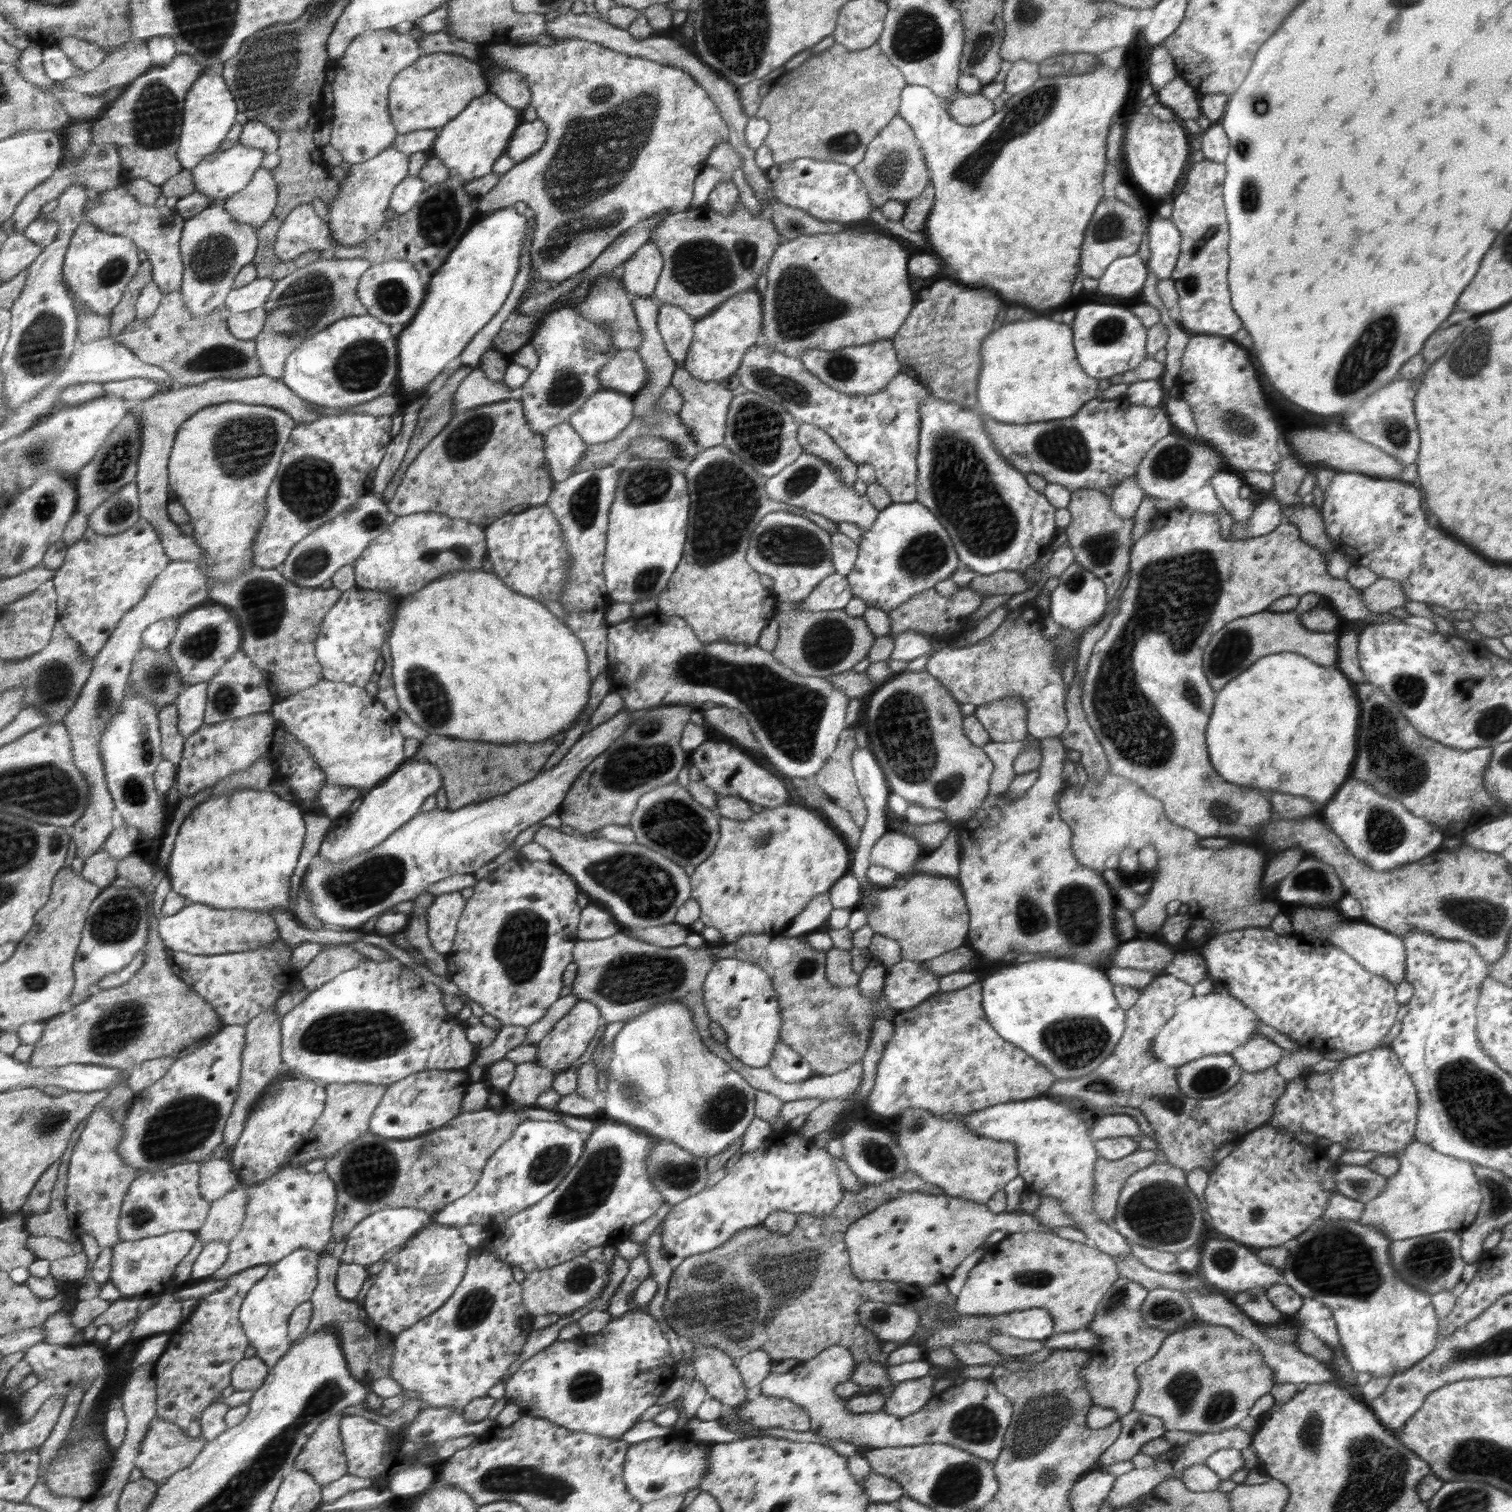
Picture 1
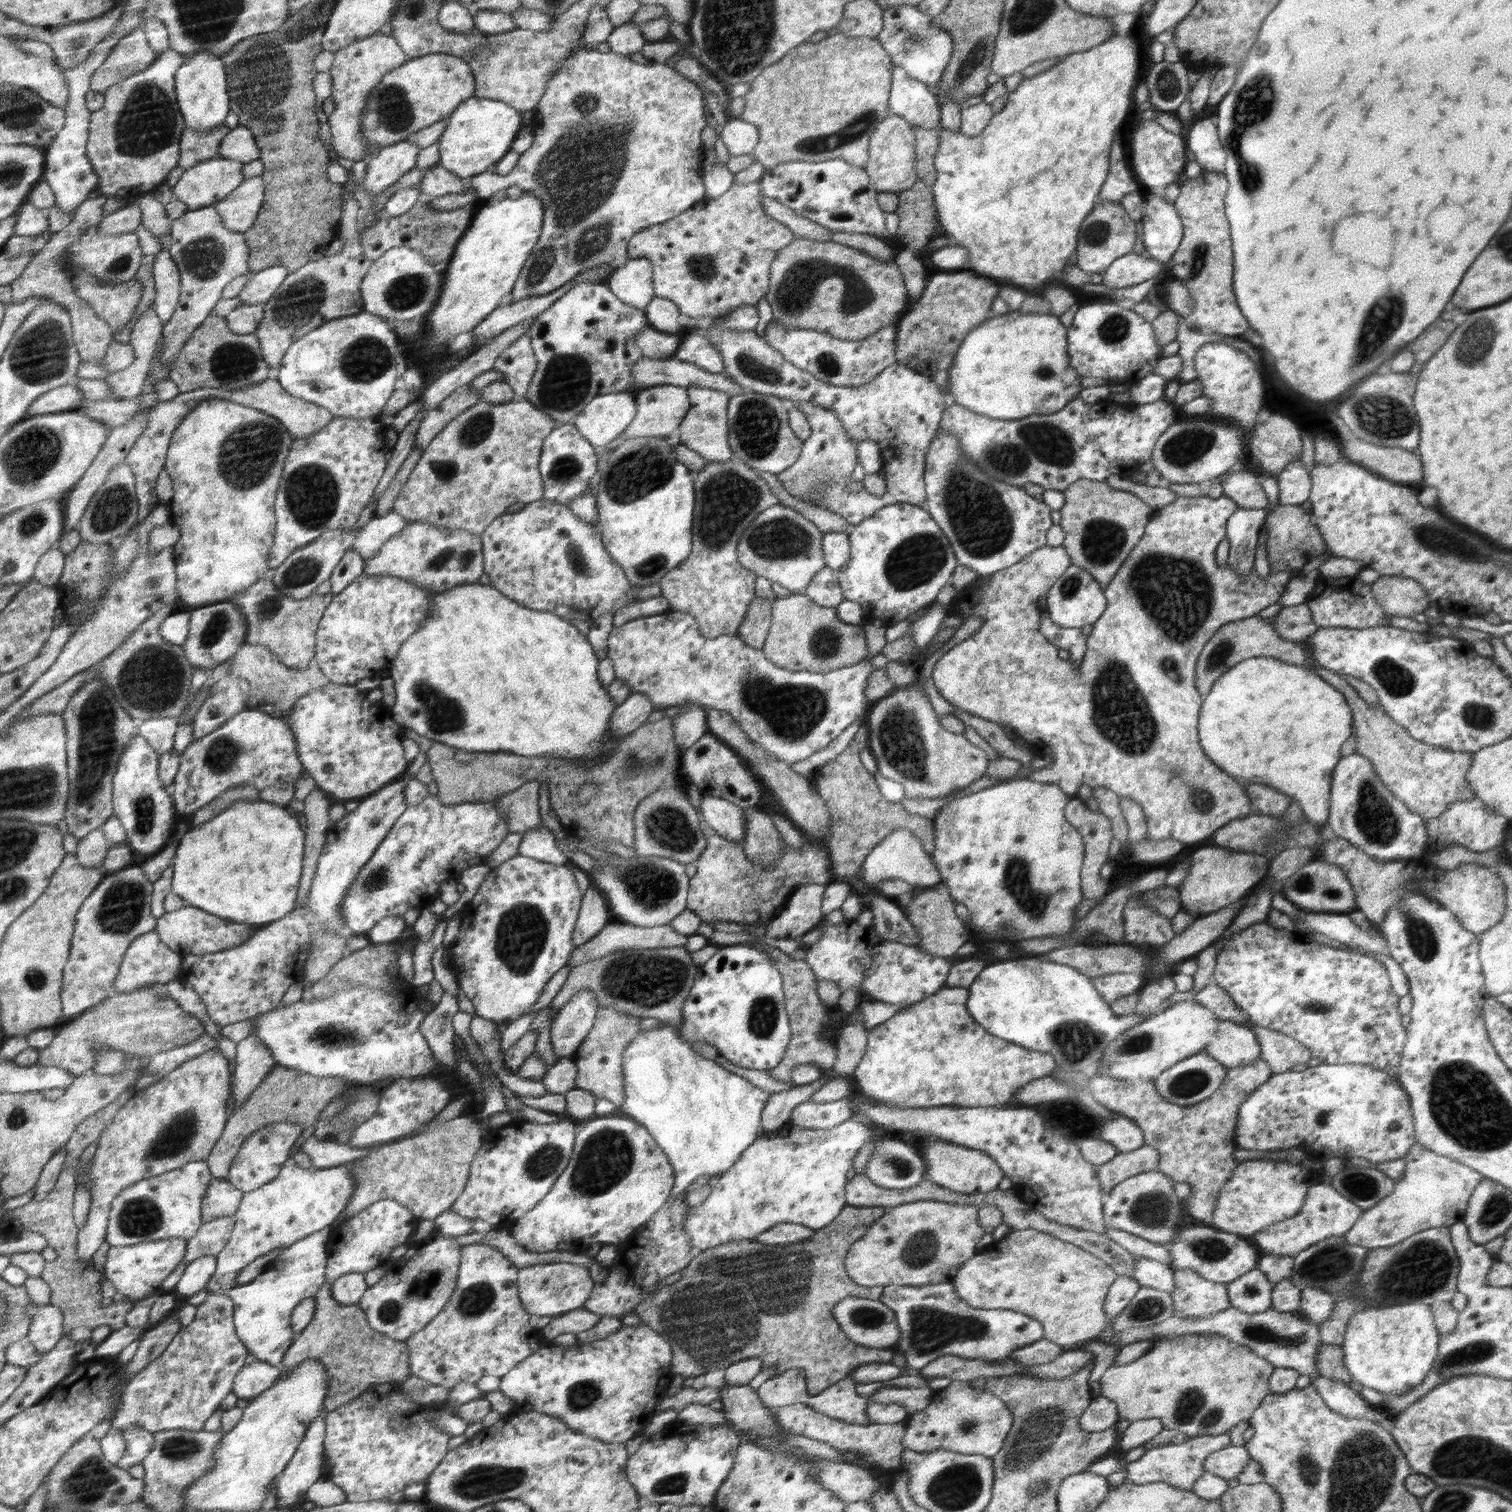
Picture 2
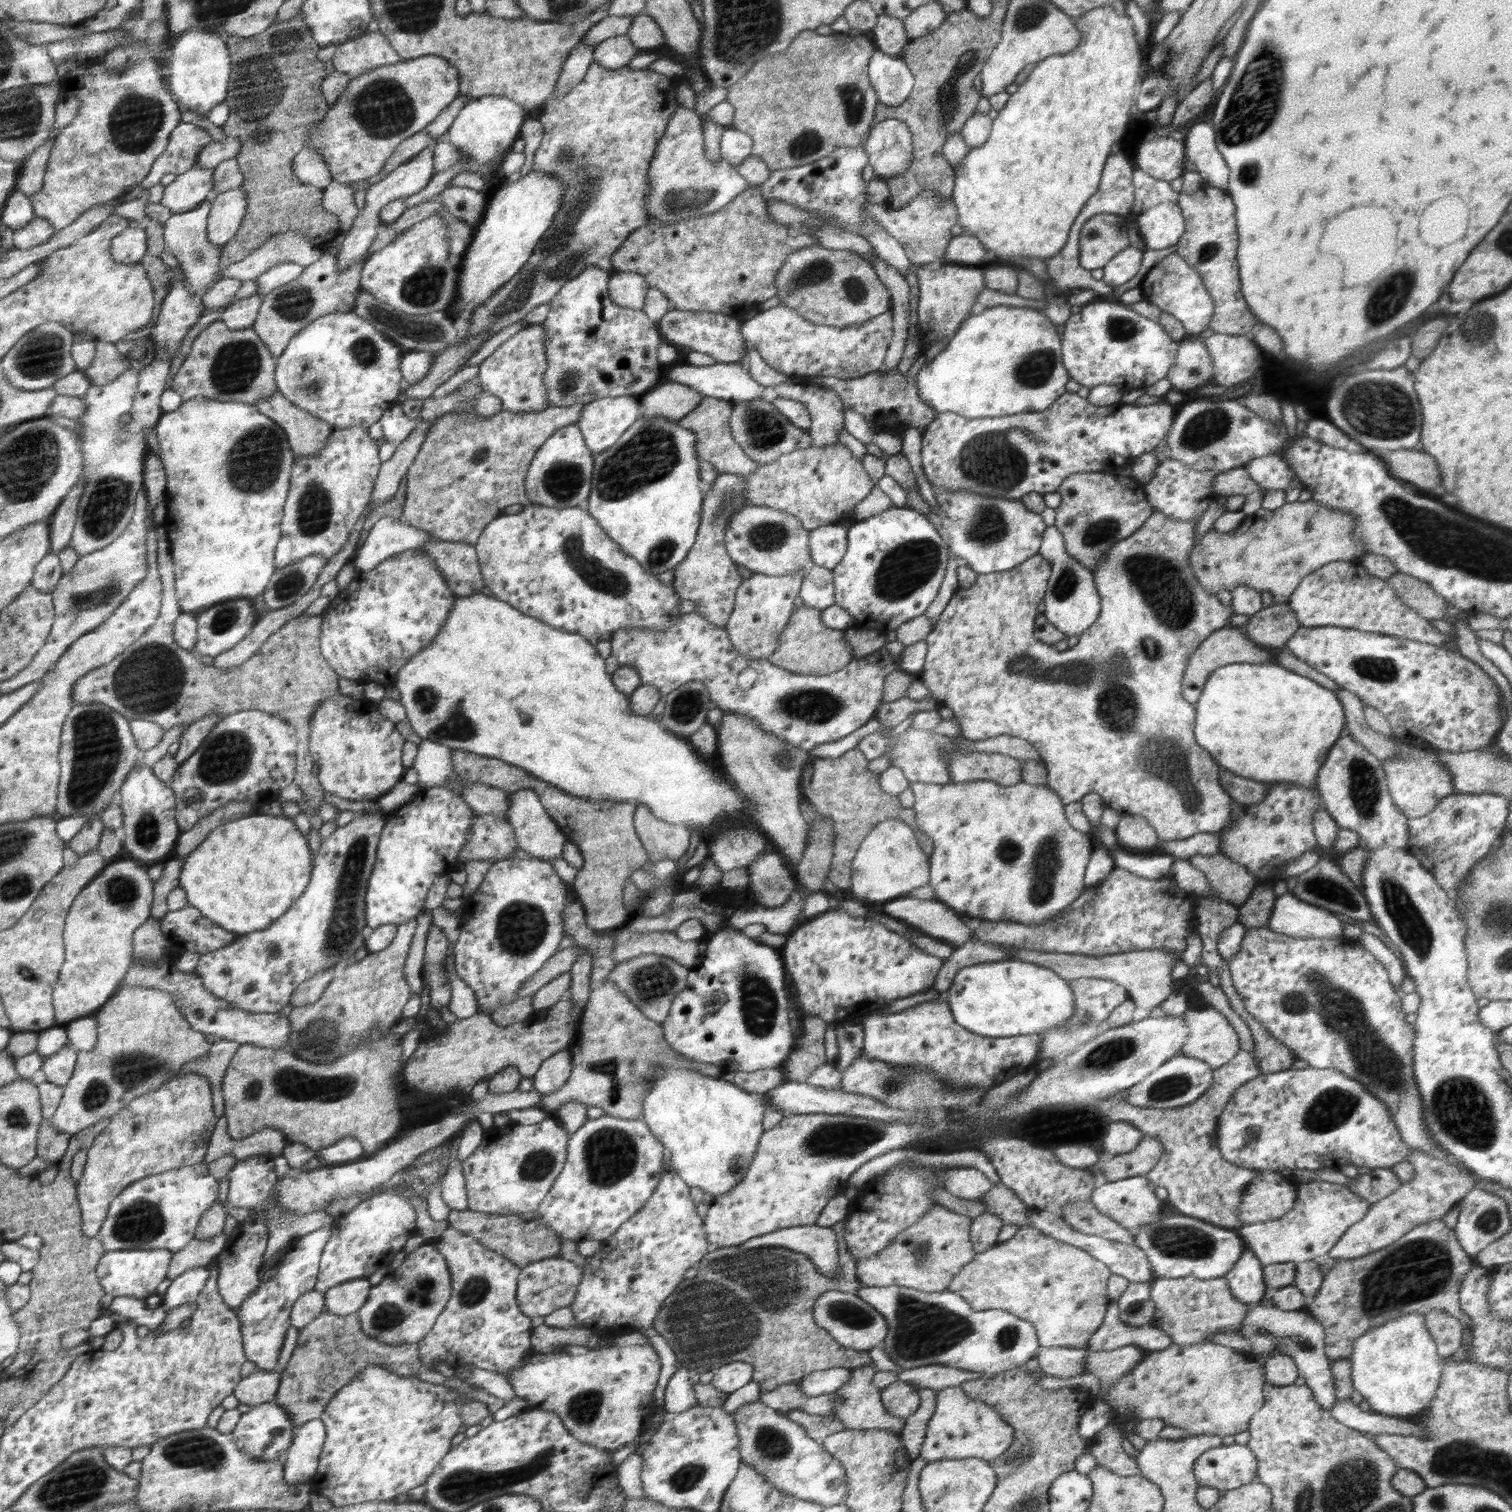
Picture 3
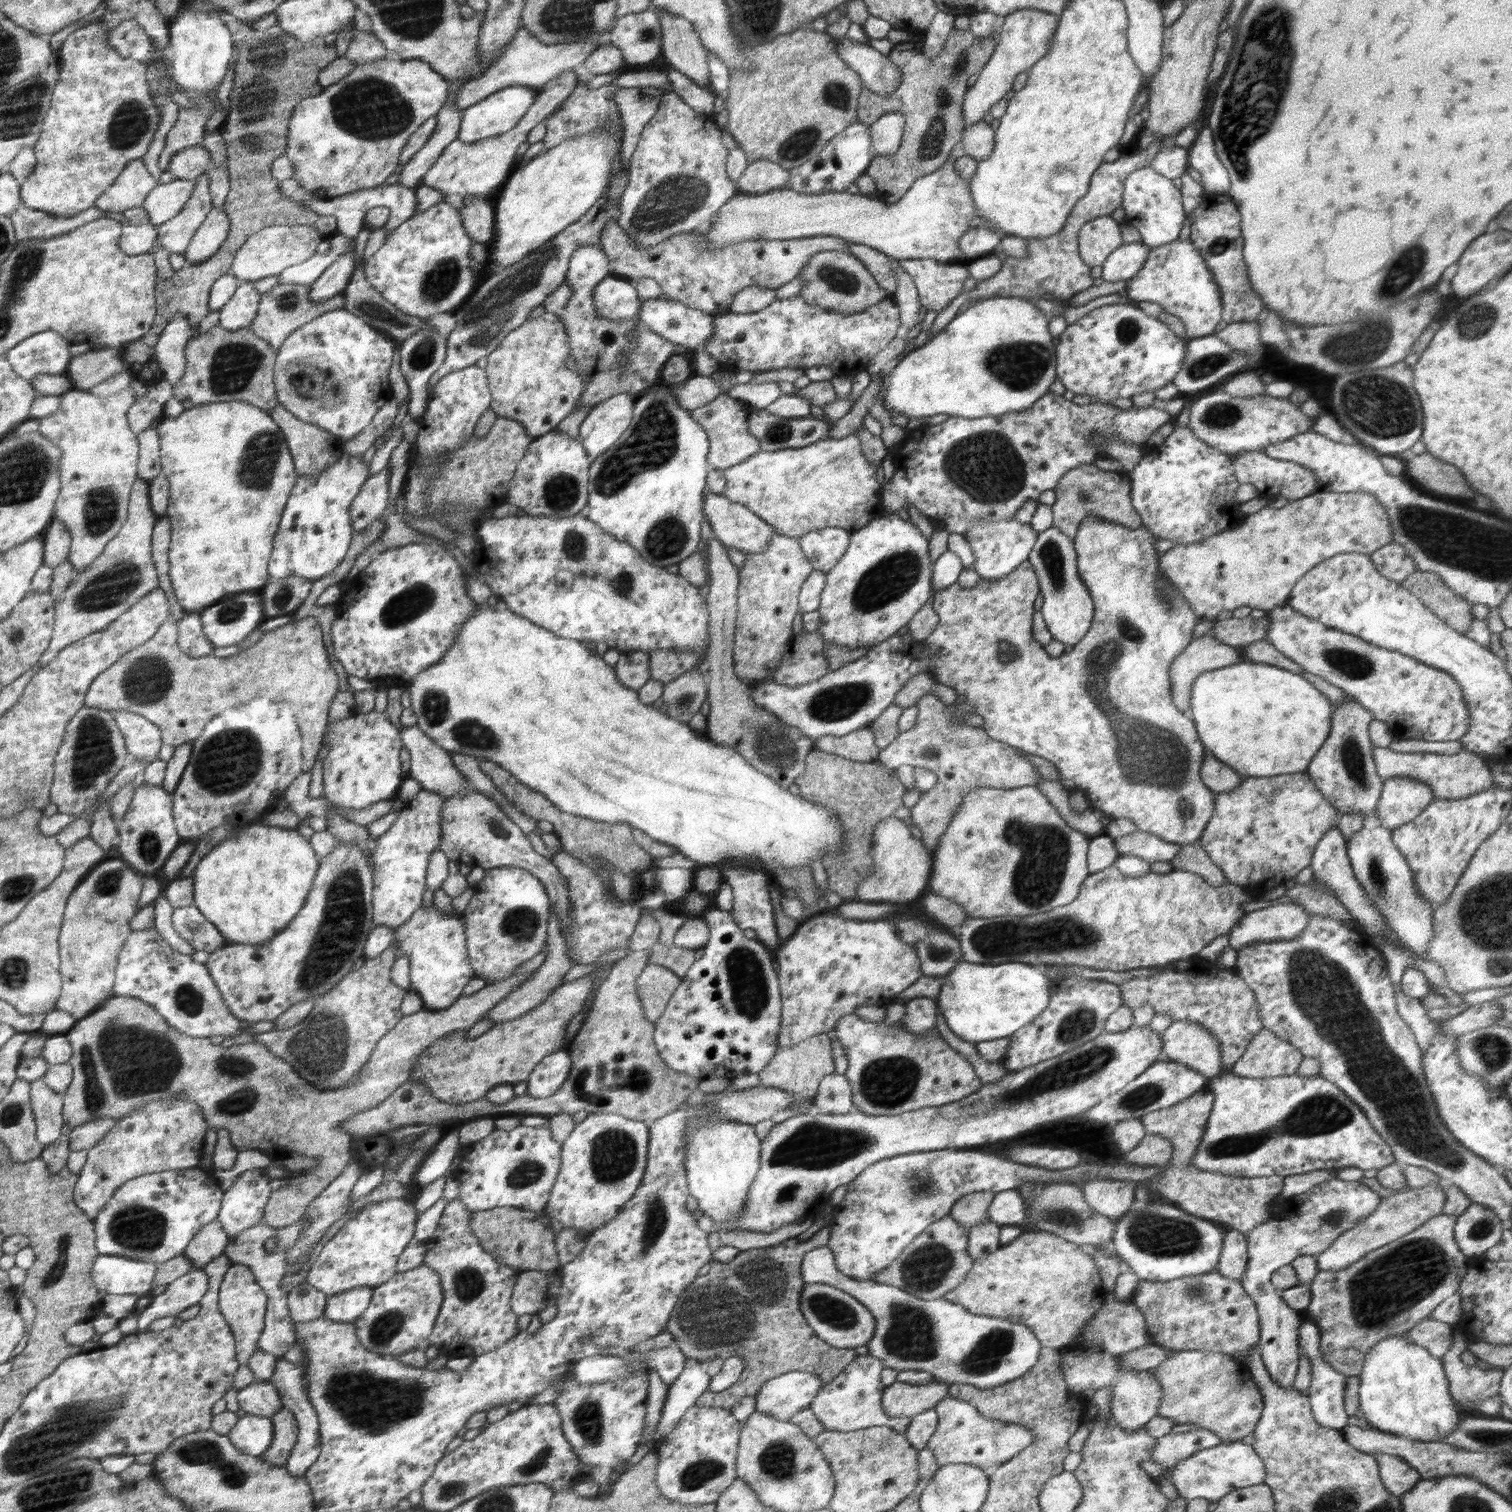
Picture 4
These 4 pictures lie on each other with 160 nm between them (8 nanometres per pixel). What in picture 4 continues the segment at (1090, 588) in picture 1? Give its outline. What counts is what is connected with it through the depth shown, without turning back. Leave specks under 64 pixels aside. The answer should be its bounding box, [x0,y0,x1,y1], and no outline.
[1029,527,1095,646]

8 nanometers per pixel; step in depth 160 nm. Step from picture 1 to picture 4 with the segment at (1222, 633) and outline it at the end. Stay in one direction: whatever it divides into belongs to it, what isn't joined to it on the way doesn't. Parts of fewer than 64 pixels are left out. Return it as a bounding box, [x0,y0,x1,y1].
[1169,634,1244,713]

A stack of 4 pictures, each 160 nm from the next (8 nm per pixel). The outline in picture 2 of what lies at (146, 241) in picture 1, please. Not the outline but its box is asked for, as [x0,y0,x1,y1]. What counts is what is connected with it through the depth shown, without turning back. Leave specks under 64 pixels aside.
[153,236,181,325]

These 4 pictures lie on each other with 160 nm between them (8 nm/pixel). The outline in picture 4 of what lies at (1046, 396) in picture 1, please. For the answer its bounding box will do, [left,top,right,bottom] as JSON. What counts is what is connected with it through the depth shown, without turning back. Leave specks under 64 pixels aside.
[883,296,1057,418]

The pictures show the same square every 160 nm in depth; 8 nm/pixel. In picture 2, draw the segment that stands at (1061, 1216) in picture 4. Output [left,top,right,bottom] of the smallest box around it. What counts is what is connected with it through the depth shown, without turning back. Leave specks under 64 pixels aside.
[1104,1227,1170,1266]

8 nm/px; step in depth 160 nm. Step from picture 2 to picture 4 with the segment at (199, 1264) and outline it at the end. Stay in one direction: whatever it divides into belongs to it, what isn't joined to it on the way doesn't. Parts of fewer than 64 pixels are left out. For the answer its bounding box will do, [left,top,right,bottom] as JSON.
[138,1269,208,1332]

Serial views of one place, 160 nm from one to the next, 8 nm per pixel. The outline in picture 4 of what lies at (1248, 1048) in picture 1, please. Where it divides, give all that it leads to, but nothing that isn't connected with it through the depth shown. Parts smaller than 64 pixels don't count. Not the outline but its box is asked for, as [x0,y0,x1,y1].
[1158,1020,1221,1079]

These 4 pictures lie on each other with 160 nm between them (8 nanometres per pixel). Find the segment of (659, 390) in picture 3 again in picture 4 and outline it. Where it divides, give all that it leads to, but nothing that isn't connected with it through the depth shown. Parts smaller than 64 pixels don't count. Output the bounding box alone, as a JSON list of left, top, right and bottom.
[670,375,722,411]

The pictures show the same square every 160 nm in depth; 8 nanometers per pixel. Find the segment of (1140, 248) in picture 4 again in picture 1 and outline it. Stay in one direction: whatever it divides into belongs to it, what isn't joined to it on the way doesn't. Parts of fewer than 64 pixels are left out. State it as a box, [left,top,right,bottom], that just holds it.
[1096,252,1148,300]

